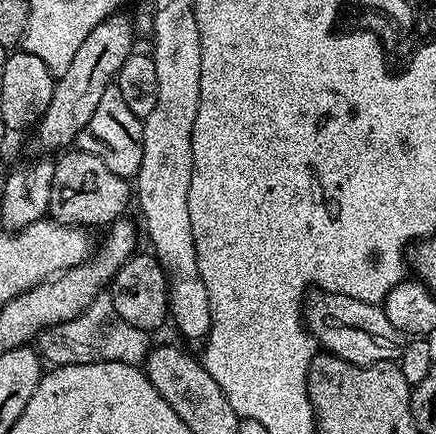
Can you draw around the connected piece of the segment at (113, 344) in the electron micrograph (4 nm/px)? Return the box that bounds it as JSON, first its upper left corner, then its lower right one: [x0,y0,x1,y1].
[34,291,148,367]

